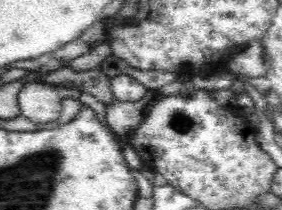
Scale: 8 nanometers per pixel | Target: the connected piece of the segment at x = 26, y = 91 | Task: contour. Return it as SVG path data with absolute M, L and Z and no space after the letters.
M32 82L26 83L18 93L18 103L22 116L25 116L28 120L36 124L44 124L46 122L52 122L59 117L63 107L62 103L68 96L69 92L66 87Z

